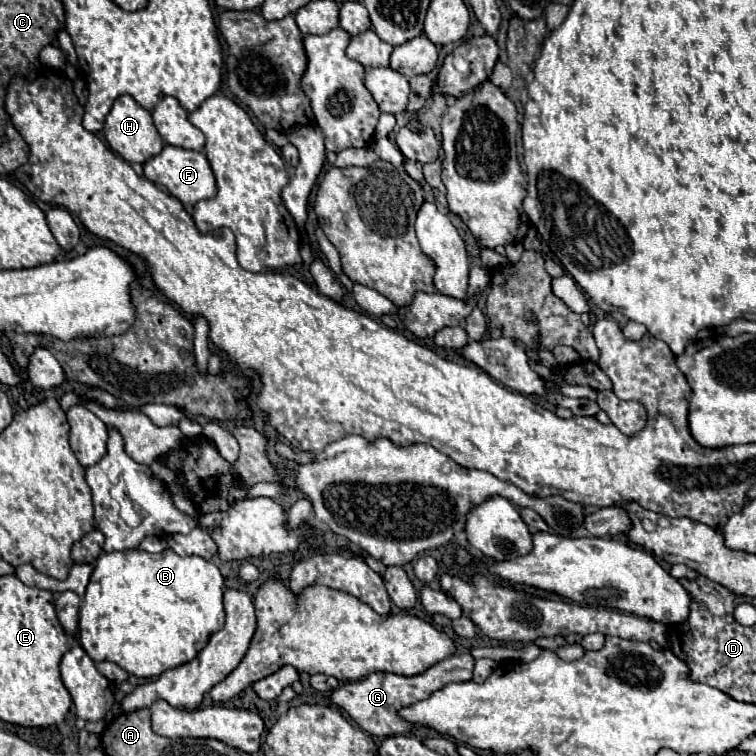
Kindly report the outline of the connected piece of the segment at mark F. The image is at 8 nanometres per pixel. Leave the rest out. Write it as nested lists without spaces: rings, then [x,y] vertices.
[[[165,145],[163,151],[151,159],[147,159],[143,163],[145,169],[145,177],[149,181],[161,183],[173,197],[177,197],[183,205],[191,203],[195,205],[197,201],[203,199],[211,199],[217,193],[217,185],[215,185],[215,177],[213,171],[209,167],[209,161],[205,157],[205,153],[201,151],[189,151],[189,149],[181,149],[181,147],[173,147],[173,145]]]

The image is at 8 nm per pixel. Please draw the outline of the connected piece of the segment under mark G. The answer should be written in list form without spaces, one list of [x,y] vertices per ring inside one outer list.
[[[463,653],[463,655],[449,657],[415,677],[403,677],[403,675],[395,675],[395,673],[371,673],[365,679],[351,681],[351,683],[337,687],[331,693],[331,703],[341,707],[343,711],[347,711],[349,717],[369,735],[375,735],[375,737],[403,735],[403,733],[409,733],[415,729],[415,723],[409,723],[399,717],[399,711],[403,707],[409,707],[417,701],[427,699],[431,693],[443,689],[447,683],[471,681],[473,667],[475,667],[475,659],[469,653]]]

